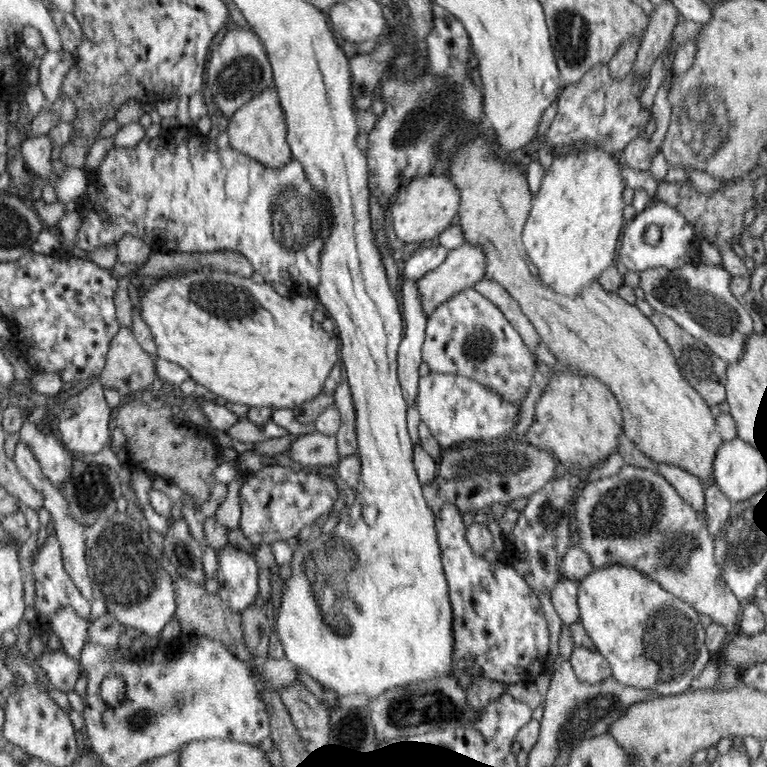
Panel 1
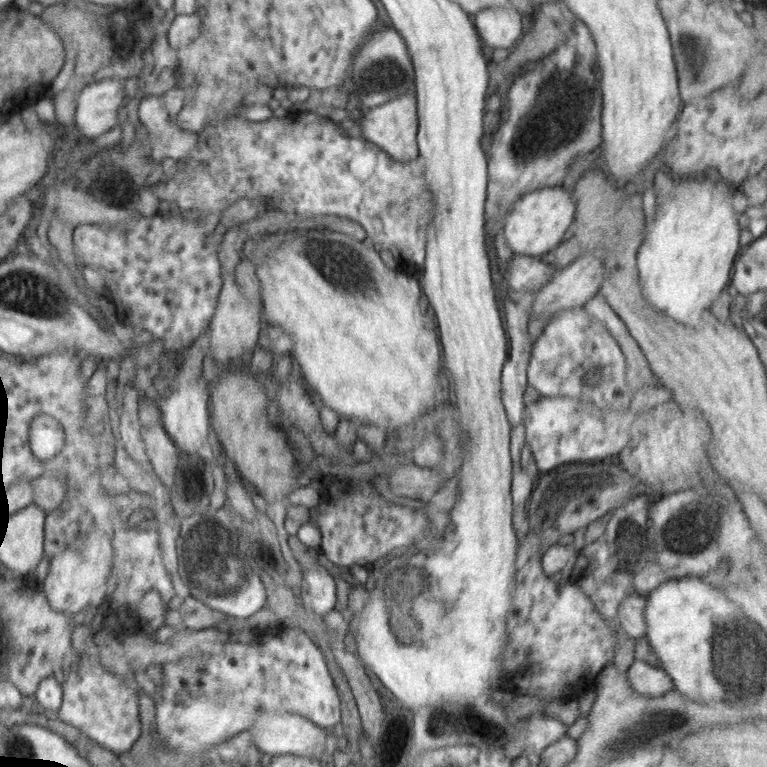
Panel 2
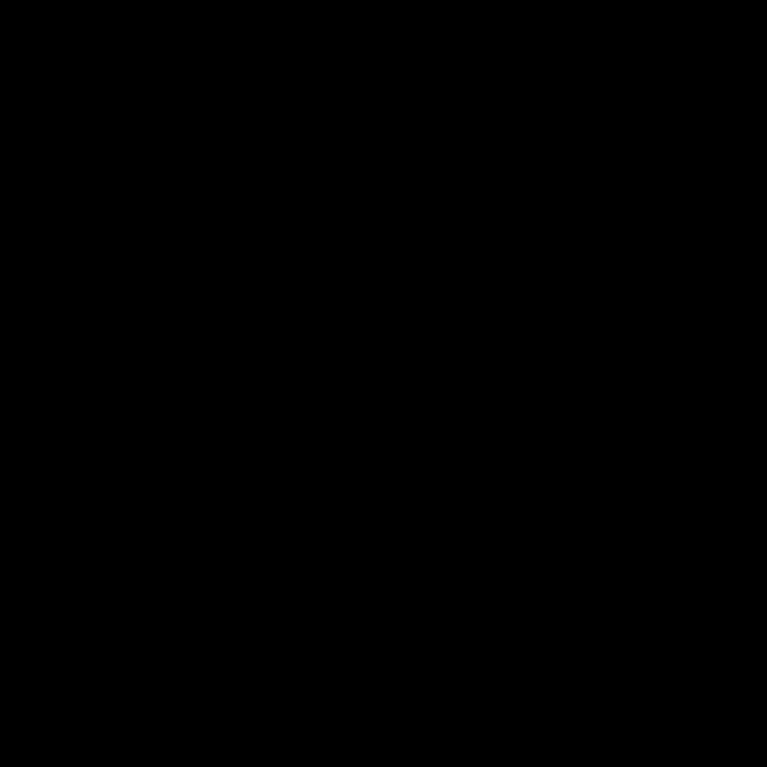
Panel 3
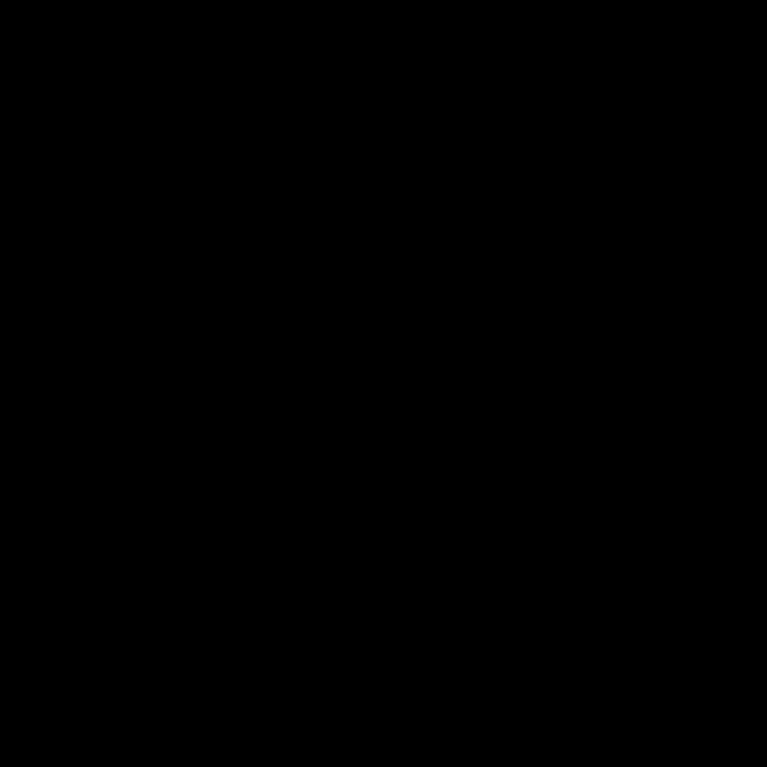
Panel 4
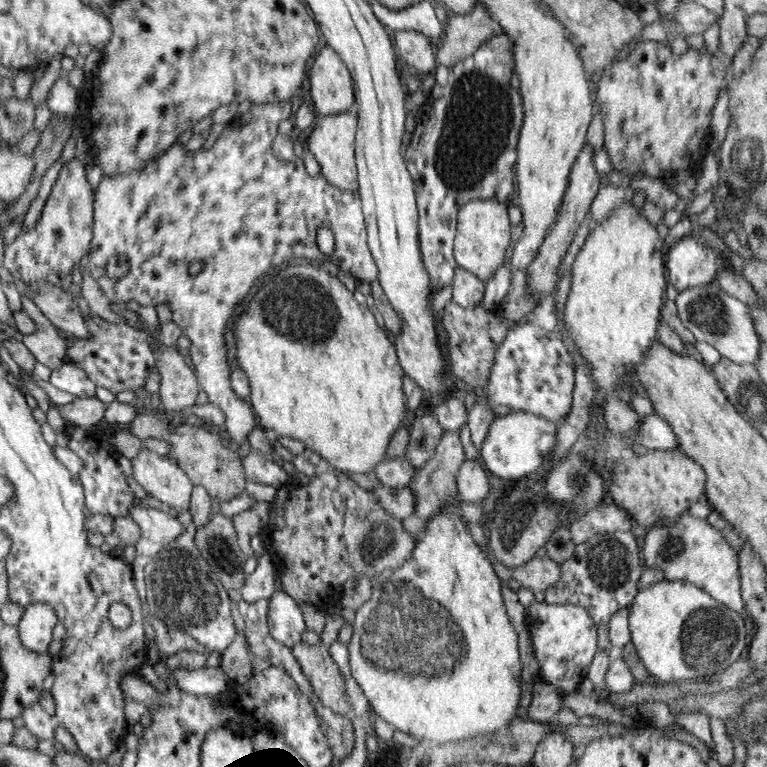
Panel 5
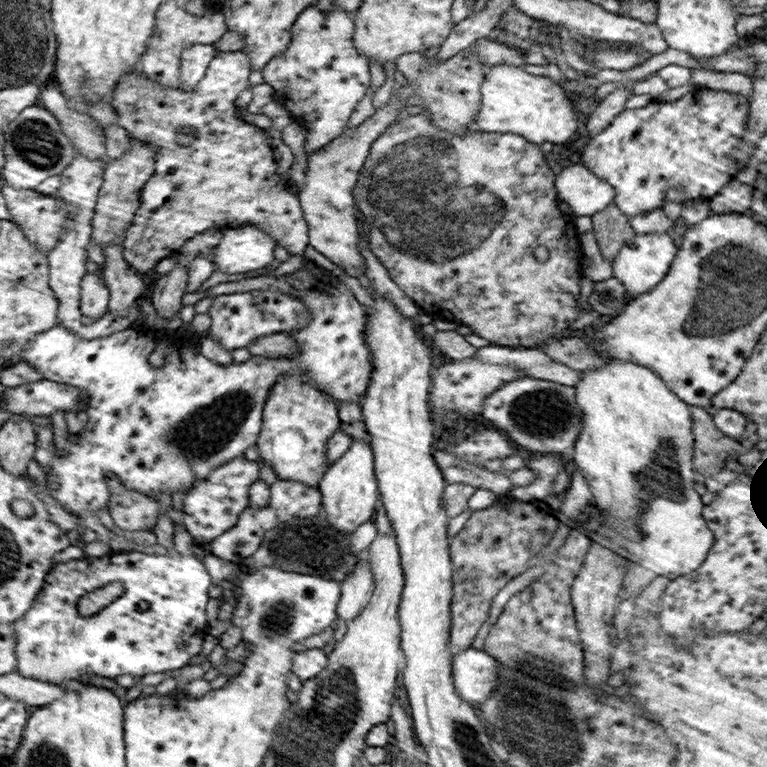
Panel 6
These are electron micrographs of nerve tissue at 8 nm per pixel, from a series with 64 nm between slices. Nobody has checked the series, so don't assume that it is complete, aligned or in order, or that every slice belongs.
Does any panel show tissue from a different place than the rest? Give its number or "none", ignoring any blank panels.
6

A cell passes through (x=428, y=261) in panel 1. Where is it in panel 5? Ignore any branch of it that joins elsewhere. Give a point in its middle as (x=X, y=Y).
(x=468, y=289)

